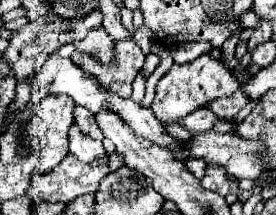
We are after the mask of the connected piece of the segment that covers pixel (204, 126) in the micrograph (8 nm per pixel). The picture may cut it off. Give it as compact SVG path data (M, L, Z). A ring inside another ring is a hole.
M201 108L201 110L195 110L193 114L189 114L185 120L183 120L183 126L189 130L189 132L209 132L215 124L217 114L213 114L209 108Z

